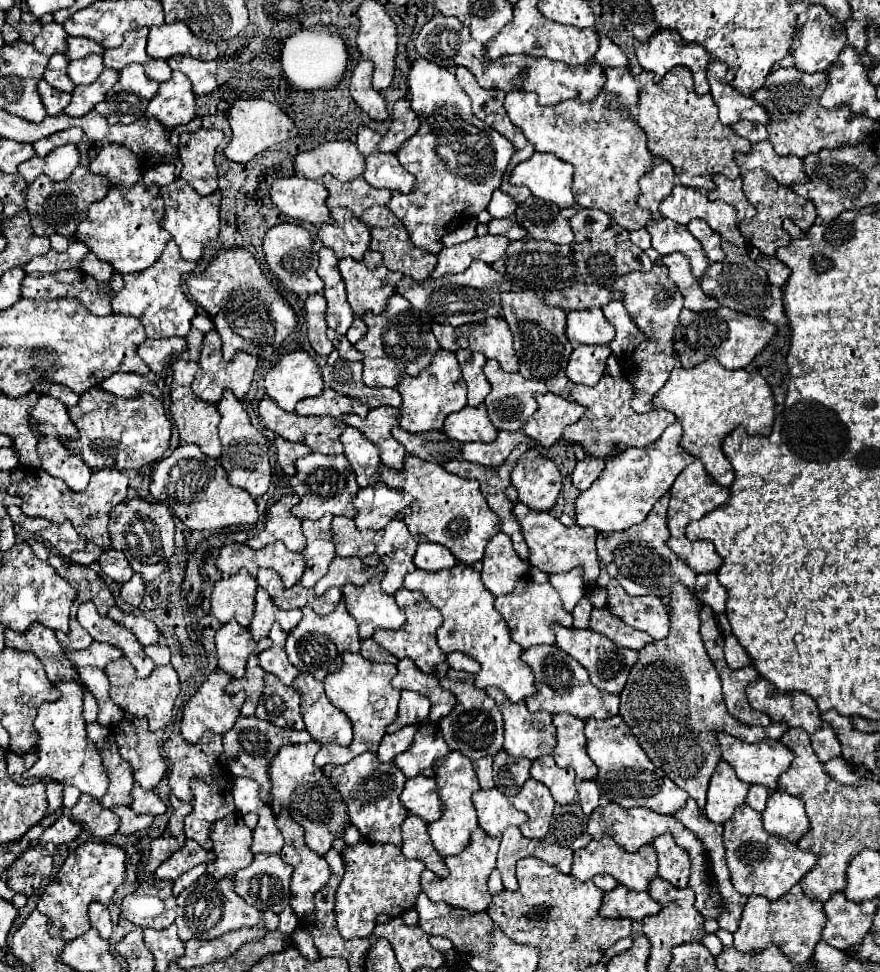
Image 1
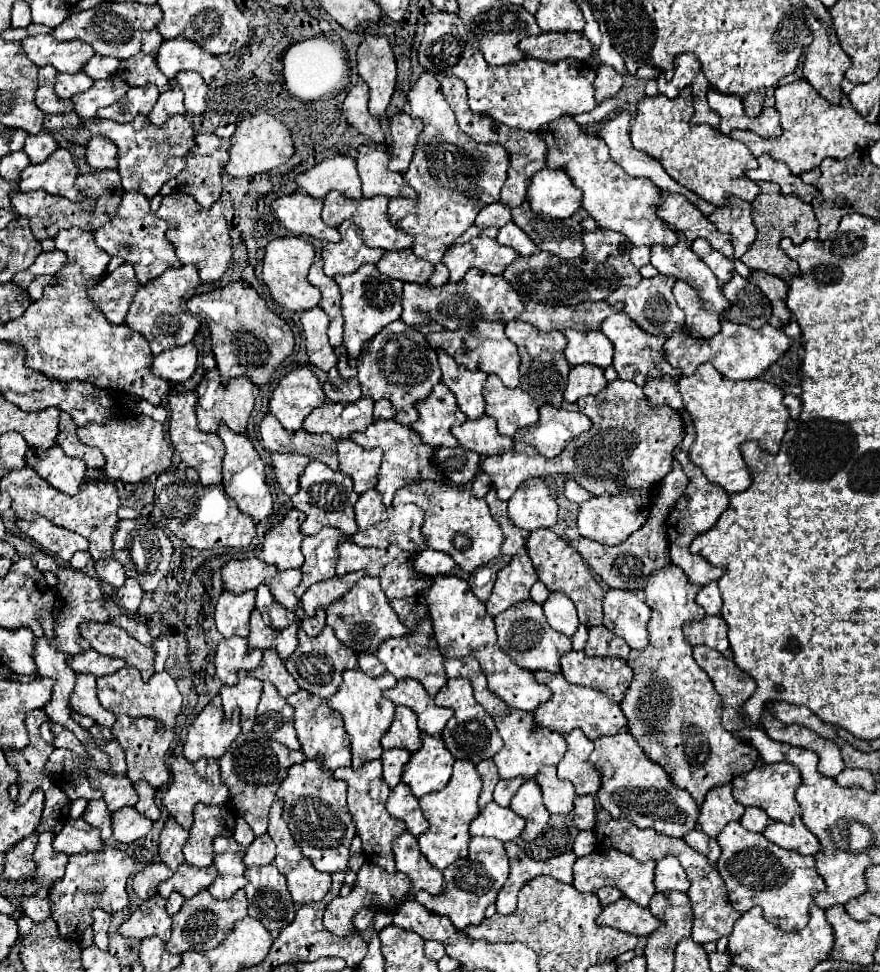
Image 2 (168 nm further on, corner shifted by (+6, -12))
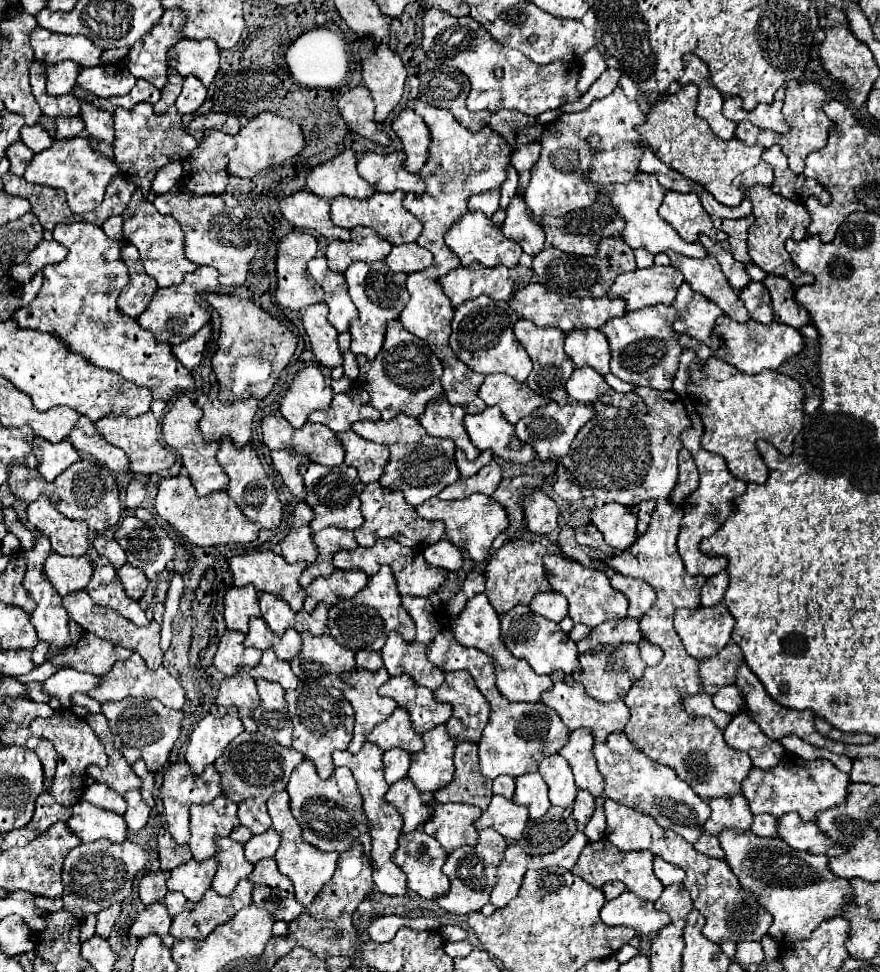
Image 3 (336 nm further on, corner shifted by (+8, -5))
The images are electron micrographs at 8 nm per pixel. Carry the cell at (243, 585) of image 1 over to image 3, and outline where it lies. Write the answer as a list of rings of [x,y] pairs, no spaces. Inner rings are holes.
[[[231,587],[225,593],[225,623],[229,629],[247,633],[249,619],[261,617],[255,587]]]

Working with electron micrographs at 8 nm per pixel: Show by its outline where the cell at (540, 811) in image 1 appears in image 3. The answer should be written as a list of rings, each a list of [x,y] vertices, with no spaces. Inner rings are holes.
[[[537,771],[517,777],[517,791],[513,801],[519,805],[525,805],[529,809],[531,819],[543,817],[543,813],[551,807],[547,799],[547,783]]]

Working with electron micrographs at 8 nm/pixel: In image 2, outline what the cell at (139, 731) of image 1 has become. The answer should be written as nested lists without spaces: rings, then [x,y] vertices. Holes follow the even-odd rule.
[[[117,716],[115,726],[113,726],[113,736],[115,740],[123,746],[125,756],[127,756],[127,776],[133,784],[137,784],[139,780],[149,782],[155,790],[161,788],[163,784],[169,782],[171,774],[165,766],[165,754],[169,750],[169,744],[175,736],[173,730],[159,730],[157,722],[151,718],[131,718],[131,716]]]

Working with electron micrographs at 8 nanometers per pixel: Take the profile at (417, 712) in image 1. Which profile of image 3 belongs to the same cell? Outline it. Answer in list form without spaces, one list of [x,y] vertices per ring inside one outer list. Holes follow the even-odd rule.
[[[397,707],[393,711],[391,719],[385,719],[383,723],[379,723],[379,727],[375,727],[375,731],[371,731],[367,741],[377,745],[381,751],[399,747],[407,753],[417,753],[423,749],[423,741],[413,731],[409,715],[407,715],[407,711],[403,711],[403,707]]]

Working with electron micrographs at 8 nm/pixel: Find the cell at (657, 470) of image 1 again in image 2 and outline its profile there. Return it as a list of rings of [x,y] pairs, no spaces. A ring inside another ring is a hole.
[[[623,488],[619,494],[591,496],[587,502],[579,506],[579,514],[577,514],[579,534],[599,544],[607,544],[607,546],[621,544],[623,540],[627,540],[629,534],[639,530],[649,518],[649,508],[653,504],[653,492],[655,488],[637,488],[633,492],[629,492],[629,488]]]

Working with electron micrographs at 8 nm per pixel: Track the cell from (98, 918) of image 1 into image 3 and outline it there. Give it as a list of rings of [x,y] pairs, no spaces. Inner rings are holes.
[[[113,903],[111,907],[101,909],[101,911],[97,913],[97,933],[99,933],[103,939],[109,937],[109,933],[111,933],[111,929],[113,929],[113,925],[117,923],[119,915],[121,915],[121,905],[119,905],[119,903]]]

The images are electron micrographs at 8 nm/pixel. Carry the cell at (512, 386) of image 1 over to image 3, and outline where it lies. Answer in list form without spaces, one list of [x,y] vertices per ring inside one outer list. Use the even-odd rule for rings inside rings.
[[[503,373],[487,375],[477,395],[487,405],[497,405],[511,425],[547,403],[547,399],[533,393],[525,383],[519,383]]]

